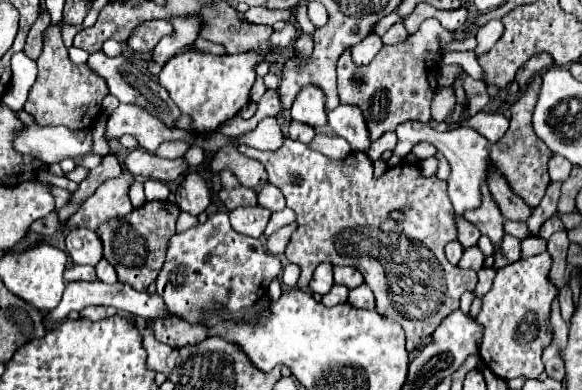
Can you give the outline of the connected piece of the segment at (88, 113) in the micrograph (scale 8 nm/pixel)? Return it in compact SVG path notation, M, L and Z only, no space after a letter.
M49 26L43 38L43 52L37 58L37 80L29 90L29 98L25 102L25 112L29 112L37 124L41 126L67 126L69 130L85 130L89 128L101 112L101 102L109 94L105 82L97 78L85 64L73 64L67 56L67 48L61 40L61 28Z

